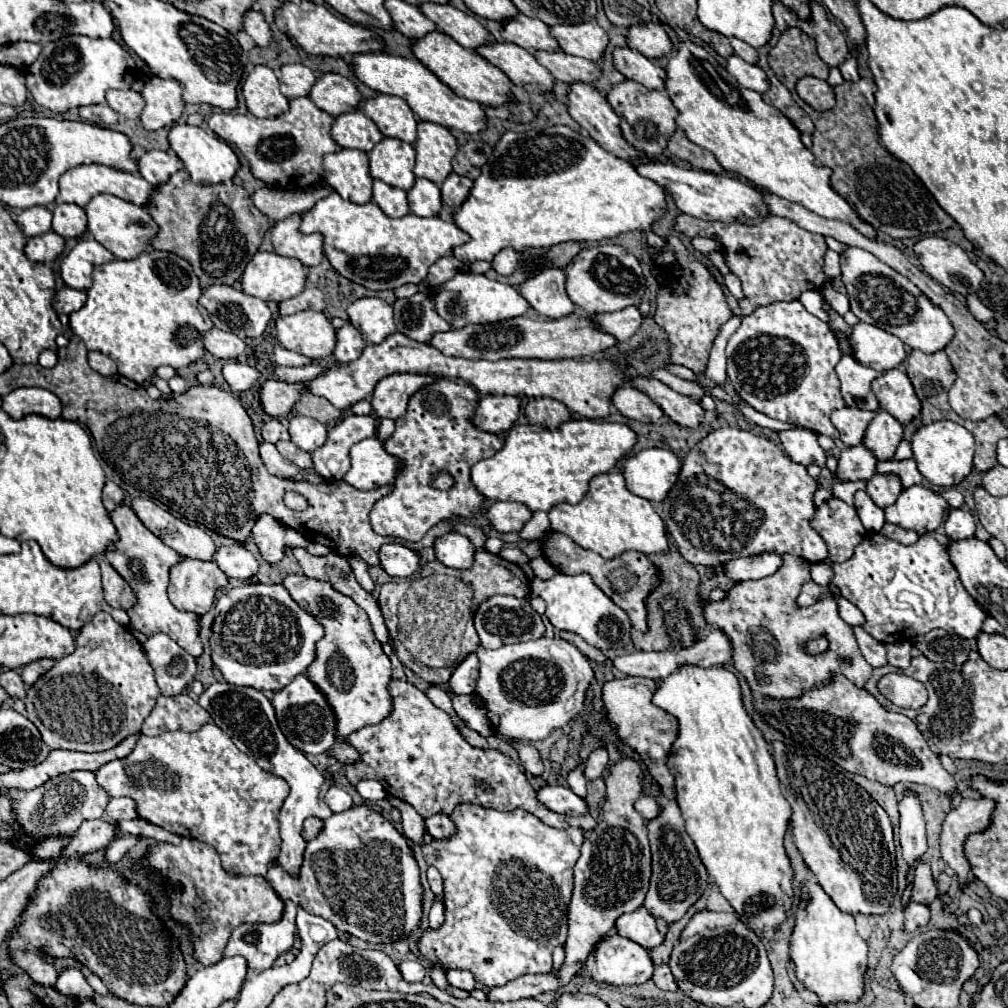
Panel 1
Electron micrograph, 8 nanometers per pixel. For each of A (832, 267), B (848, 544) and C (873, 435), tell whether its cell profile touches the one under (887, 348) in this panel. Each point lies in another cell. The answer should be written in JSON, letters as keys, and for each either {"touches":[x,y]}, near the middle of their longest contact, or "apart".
{"A":"apart","B":"apart","C":"apart"}

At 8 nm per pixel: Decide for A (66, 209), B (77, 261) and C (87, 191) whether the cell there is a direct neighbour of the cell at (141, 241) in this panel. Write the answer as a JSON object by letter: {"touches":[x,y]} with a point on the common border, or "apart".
{"A":{"touches":[87,221]},"B":{"touches":[102,245]},"C":{"touches":[115,196]}}

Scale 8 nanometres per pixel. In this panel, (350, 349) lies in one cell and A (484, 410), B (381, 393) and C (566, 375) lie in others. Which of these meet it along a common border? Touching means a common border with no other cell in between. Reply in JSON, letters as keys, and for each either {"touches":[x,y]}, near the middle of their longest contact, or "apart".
{"A":"apart","B":"apart","C":{"touches":[356,359]}}

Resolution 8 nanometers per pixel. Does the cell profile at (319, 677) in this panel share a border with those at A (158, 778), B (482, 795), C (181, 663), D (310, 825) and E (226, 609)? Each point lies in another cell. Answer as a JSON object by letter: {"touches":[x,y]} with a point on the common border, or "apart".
{"A":"apart","B":{"touches":[368,724]},"C":"apart","D":"apart","E":{"touches":[312,616]}}

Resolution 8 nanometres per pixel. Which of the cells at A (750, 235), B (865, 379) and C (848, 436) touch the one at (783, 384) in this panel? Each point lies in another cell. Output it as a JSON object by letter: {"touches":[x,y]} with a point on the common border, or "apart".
{"A":{"touches":[770,302]},"B":{"touches":[839,381]},"C":{"touches":[832,421]}}

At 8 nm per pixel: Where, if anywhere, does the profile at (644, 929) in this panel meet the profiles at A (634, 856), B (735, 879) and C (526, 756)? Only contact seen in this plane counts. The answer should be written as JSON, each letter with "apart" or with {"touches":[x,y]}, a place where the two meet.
{"A":{"touches":[626,912]},"B":"apart","C":"apart"}

